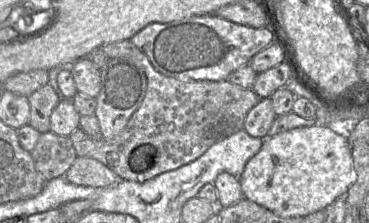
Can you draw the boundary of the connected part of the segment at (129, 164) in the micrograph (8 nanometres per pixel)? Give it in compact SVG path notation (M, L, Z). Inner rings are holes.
M131 40L109 43L101 49L109 58L126 57L139 62L147 77L146 95L122 132L112 140L93 140L80 127L74 130L69 137L77 156L100 161L108 166L118 176L119 180L145 182L164 172L175 170L196 160L213 144L244 129L246 115L260 99L253 89L242 88L227 80L181 81L167 77L153 67L147 55Z

